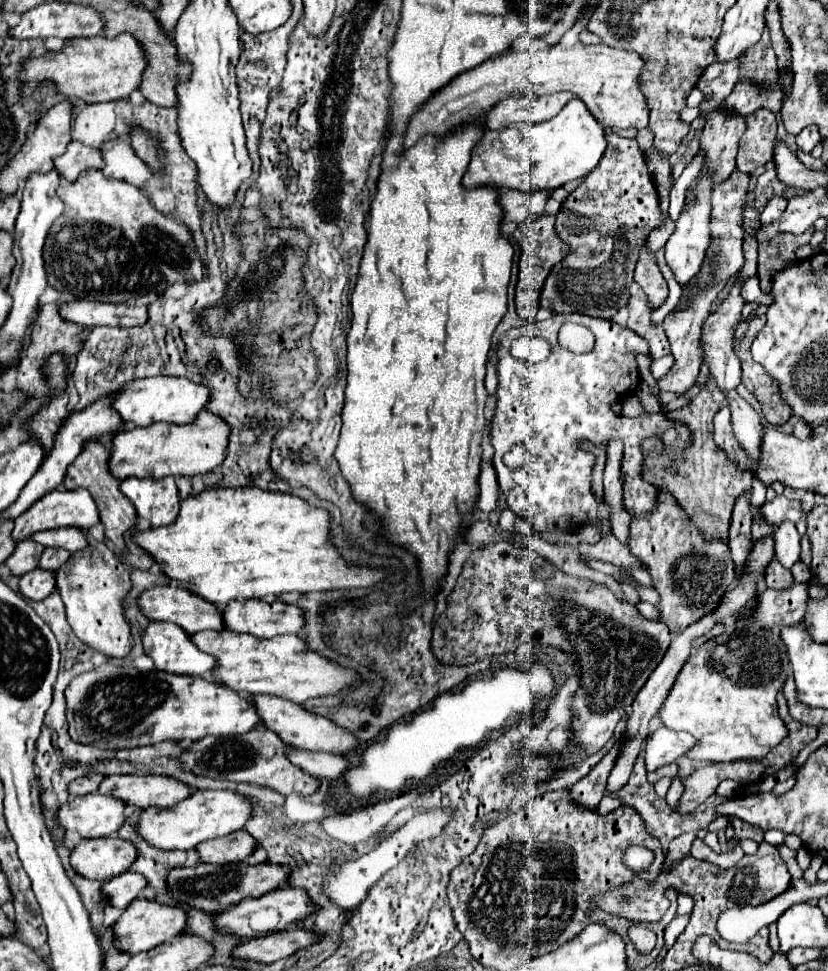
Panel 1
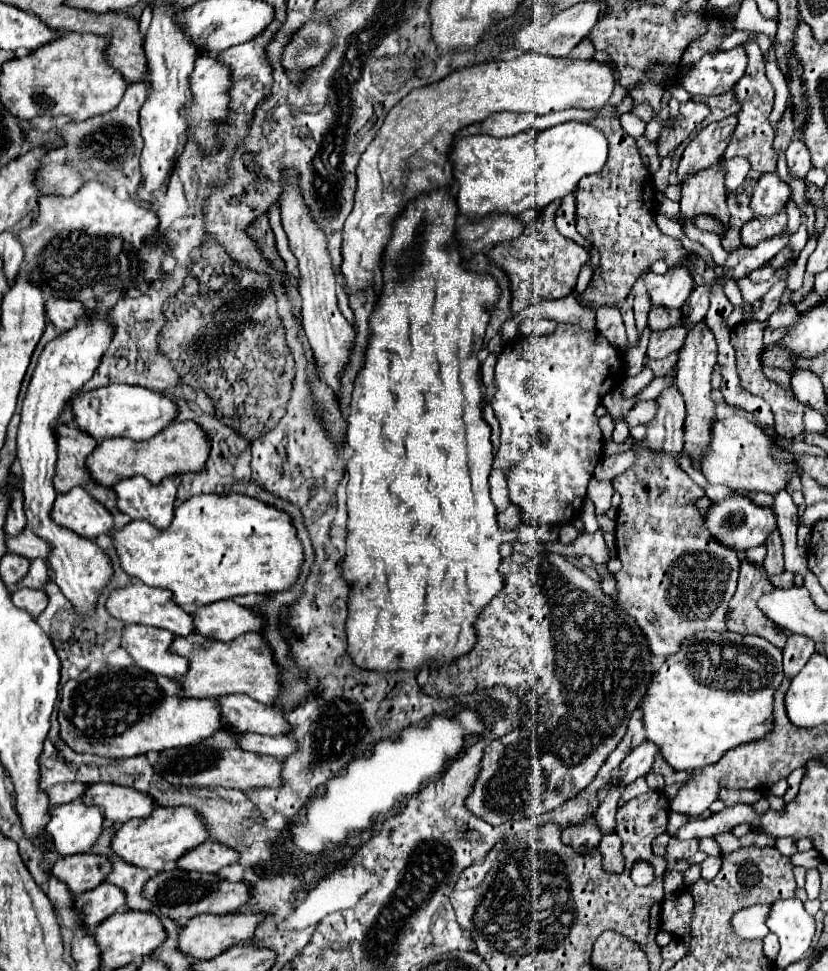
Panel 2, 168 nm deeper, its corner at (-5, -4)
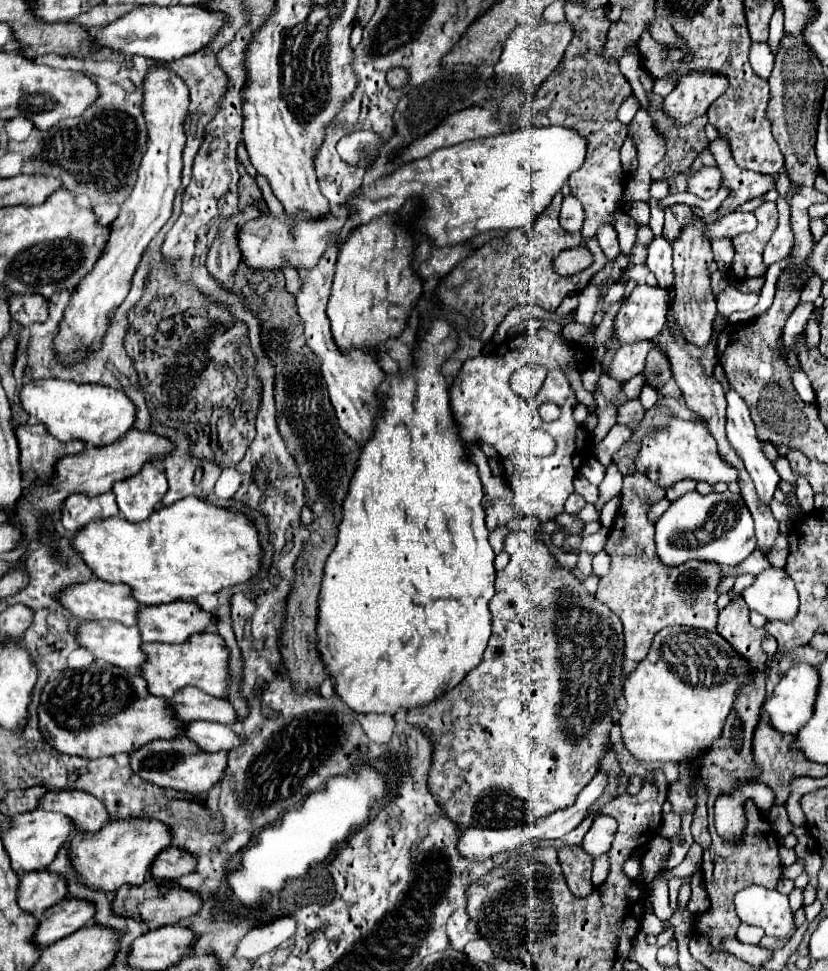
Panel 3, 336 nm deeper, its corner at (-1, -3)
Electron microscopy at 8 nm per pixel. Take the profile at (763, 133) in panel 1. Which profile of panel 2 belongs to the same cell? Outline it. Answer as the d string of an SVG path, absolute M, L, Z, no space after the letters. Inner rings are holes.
M756 43L746 45L746 55L748 55L748 67L744 77L734 85L734 99L738 101L740 109L736 111L738 125L732 133L732 141L728 141L728 147L724 151L724 157L744 157L750 161L750 167L758 173L774 173L776 171L776 161L778 155L774 151L774 131L768 123L768 115L774 105L774 87L768 81L764 73L764 59Z

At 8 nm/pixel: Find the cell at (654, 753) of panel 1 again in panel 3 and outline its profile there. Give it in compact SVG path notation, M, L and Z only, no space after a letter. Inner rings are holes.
M598 772L590 784L578 794L576 802L572 806L566 806L562 810L556 810L552 812L550 816L544 816L544 818L538 818L534 823L523 823L514 827L501 828L495 830L482 830L482 828L464 828L462 830L462 838L460 838L460 852L466 856L466 858L472 858L472 860L486 860L502 850L512 850L512 848L520 848L522 844L538 844L540 841L554 840L554 838L562 838L566 836L570 830L574 830L582 820L584 816L588 814L588 810L592 808L592 804L596 804L600 800L600 796L606 792L608 788L608 772Z

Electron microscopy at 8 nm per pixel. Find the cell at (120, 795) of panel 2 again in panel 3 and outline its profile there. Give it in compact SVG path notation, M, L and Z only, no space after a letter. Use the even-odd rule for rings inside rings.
M52 790L42 798L42 808L66 814L80 830L98 832L110 822L104 802L86 790Z

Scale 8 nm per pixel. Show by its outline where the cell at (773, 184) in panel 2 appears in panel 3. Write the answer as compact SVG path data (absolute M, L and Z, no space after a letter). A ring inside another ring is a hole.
M730 212L722 216L720 220L712 222L712 228L708 228L708 236L714 238L734 238L742 232L754 232L758 226L754 212Z

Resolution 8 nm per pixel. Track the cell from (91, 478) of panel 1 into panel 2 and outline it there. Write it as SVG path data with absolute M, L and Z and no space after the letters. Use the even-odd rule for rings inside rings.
M56 425L56 443L58 443L58 463L54 475L54 489L58 493L66 493L72 487L86 489L96 501L106 505L112 513L116 513L116 493L112 489L104 489L96 485L86 471L86 457L98 445L90 435L82 433L76 425Z

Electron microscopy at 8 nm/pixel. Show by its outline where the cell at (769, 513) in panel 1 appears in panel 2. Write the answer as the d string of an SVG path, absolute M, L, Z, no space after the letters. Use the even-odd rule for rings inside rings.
M736 495L736 497L724 497L714 501L710 509L704 513L704 527L722 545L736 549L736 553L744 553L766 541L768 533L772 533L772 529L776 527L776 517L768 507L756 507L750 499Z

